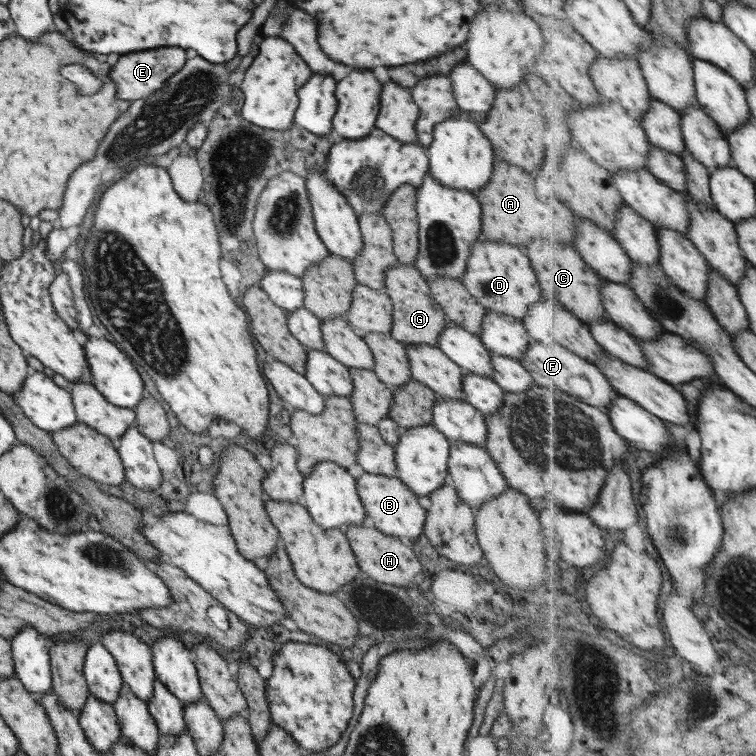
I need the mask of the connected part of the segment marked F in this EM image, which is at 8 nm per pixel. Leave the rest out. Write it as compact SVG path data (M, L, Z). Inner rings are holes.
M530 340L527 345L528 348L525 349L518 362L531 375L535 385L560 388L563 392L567 392L587 405L595 406L606 413L609 405L613 404L613 400L621 395L597 365L581 358L579 354L575 354L566 347L560 346L561 344L543 344Z

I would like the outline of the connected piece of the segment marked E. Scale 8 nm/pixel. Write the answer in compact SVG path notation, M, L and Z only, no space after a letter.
M171 48L171 50L143 50L143 52L131 52L131 54L123 54L119 56L117 61L111 66L109 78L116 86L116 97L119 100L139 100L145 98L149 94L153 94L155 90L163 88L165 80L183 66L185 62L185 52L179 48Z

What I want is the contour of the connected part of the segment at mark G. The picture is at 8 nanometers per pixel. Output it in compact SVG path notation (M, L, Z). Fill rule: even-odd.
M396 263L383 272L383 292L392 304L391 330L389 334L401 345L425 344L436 347L439 330L447 324L445 313L429 295L427 280L424 279L414 265Z

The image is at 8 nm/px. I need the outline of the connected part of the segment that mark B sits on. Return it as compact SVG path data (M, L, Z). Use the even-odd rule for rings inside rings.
M363 473L356 480L356 493L363 505L367 523L379 532L393 536L402 542L417 540L423 535L425 509L417 503L413 492L409 491L396 477Z

